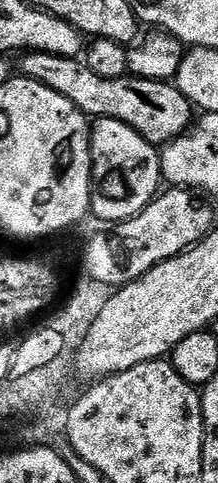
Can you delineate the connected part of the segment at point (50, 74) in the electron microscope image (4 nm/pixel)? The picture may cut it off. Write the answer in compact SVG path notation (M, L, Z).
M28 51L20 59L23 60L17 63L17 67L23 70L20 72L26 78L53 89L53 93L61 93L61 97L69 97L69 101L73 101L73 105L77 105L77 109L81 109L92 120L125 121L125 125L137 129L137 133L141 133L141 137L150 143L166 145L190 130L194 122L195 109L172 82L101 77L93 73L93 69L89 69L82 58L70 59L48 51Z

